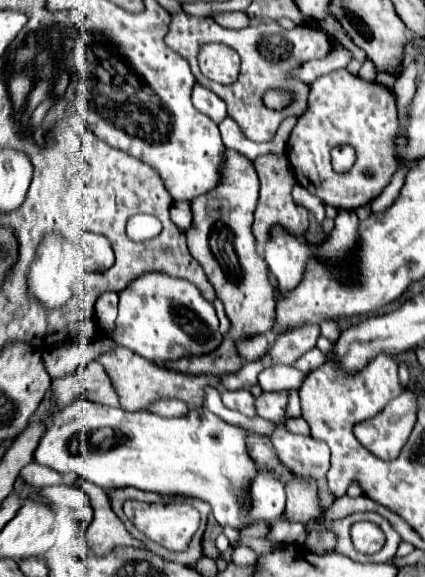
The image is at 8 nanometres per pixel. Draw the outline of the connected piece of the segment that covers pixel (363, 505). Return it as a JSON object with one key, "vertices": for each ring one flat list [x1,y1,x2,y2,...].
{"vertices":[[344,495,344,497,336,499,334,507,322,519,340,519,340,517,346,517,346,515,356,513,356,511,376,511,382,517,386,517,390,523,394,521,394,517,398,517,398,513,386,509,384,505,378,505,376,501,372,501,366,495,360,495,360,497,348,497,348,495]]}

